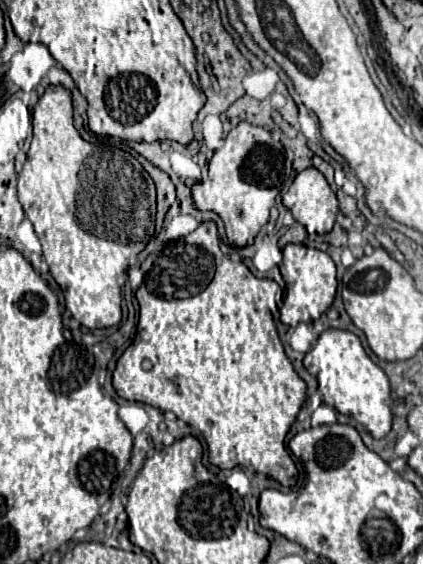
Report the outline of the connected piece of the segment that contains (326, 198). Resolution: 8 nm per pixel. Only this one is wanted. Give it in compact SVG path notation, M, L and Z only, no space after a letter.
M316 168L302 170L282 196L282 202L312 236L328 234L336 222L336 194Z

